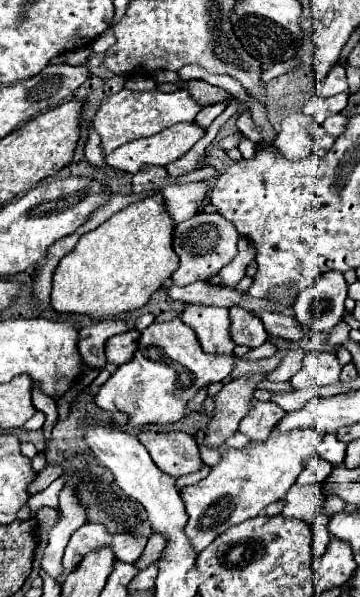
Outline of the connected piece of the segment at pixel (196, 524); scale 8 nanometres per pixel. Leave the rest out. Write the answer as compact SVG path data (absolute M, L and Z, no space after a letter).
M276 426L264 442L250 442L246 448L228 448L222 452L220 462L210 470L210 474L194 486L184 488L184 504L188 512L188 534L192 548L200 554L212 540L224 534L228 528L258 516L270 502L282 500L288 488L296 482L308 456L316 452L324 430L292 430L280 434Z

